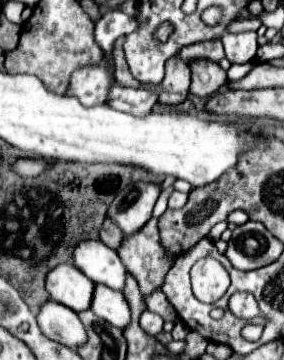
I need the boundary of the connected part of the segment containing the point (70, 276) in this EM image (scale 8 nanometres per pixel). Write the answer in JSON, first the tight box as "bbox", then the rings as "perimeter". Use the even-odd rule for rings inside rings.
{"bbox":[46,264,96,312],"perimeter":[[[60,264],[46,276],[46,290],[52,300],[72,308],[74,312],[90,310],[96,284],[88,280],[74,264]]]}

